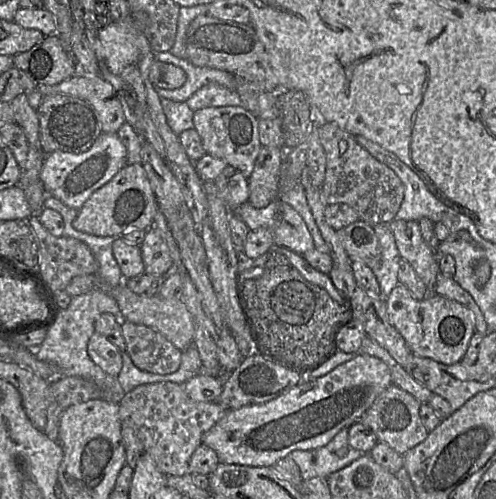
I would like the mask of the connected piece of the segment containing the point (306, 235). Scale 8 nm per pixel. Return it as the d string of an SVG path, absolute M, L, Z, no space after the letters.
M275 199L264 208L255 208L246 202L231 209L231 213L242 219L250 230L268 229L275 247L285 247L298 254L315 249L313 237L304 219L280 199Z

